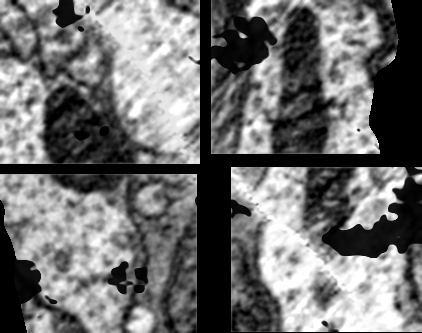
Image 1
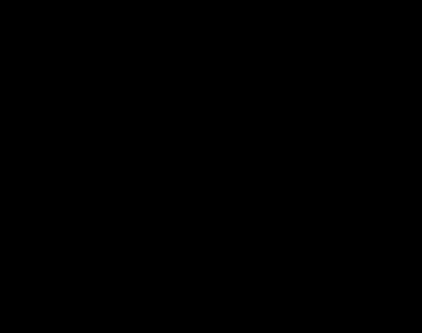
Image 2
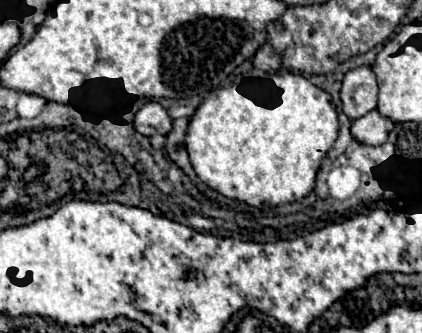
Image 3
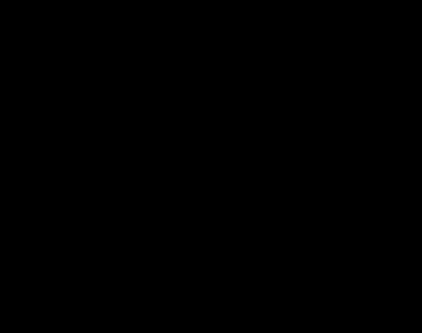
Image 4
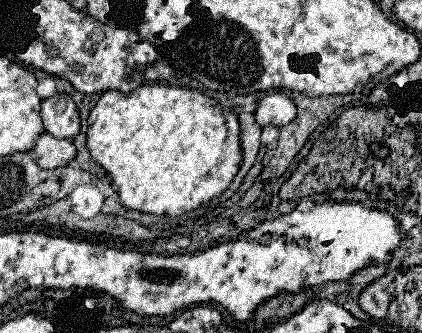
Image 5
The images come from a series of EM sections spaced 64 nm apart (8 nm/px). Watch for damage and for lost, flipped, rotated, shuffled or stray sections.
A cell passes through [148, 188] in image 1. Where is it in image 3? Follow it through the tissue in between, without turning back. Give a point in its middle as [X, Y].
[152, 119]

